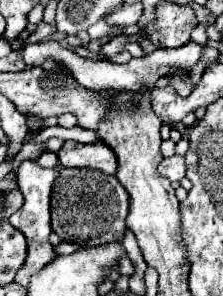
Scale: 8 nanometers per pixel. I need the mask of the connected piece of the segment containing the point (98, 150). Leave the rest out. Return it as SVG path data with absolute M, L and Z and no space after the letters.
M65 141L57 157L63 167L91 167L109 175L117 173L117 157L113 149L107 147L103 141L95 141L89 145Z

